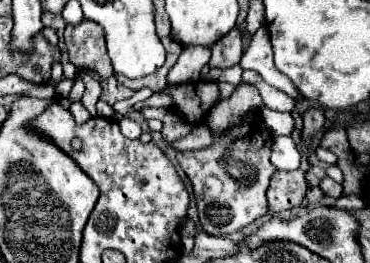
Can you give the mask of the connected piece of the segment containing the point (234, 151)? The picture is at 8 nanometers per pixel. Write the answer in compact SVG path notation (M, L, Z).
M253 114L243 124L233 128L233 132L215 138L213 146L177 154L181 168L193 184L199 222L207 234L231 234L267 214L265 192L275 172L273 164L269 162L271 140L273 136L269 128L263 124L259 114Z

